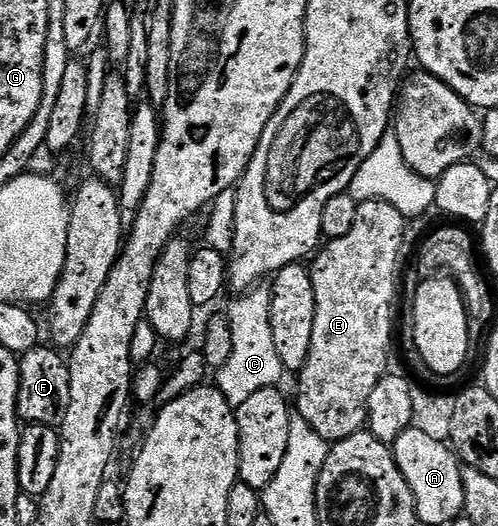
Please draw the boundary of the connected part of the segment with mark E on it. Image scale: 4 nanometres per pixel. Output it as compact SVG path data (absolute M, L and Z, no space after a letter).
M383 200L361 201L352 230L348 230L344 238L329 241L325 245L327 248L323 247L309 265L316 294L315 322L311 350L308 351L302 370L296 376L296 412L325 440L343 440L367 427L368 398L372 398L372 390L376 390L382 377L387 375L389 368L386 367L390 364L390 335L394 332L394 312L390 307L394 304L394 291L398 288L398 259L402 256L406 224L407 217L402 216L396 206L388 206L388 202Z

